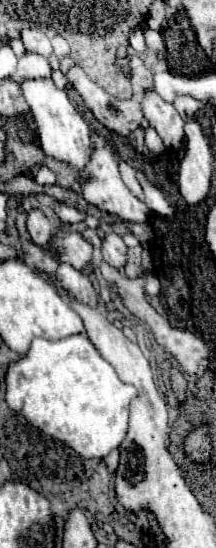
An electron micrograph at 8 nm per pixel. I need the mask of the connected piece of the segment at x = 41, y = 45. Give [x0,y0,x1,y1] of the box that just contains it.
[20,28,52,58]

